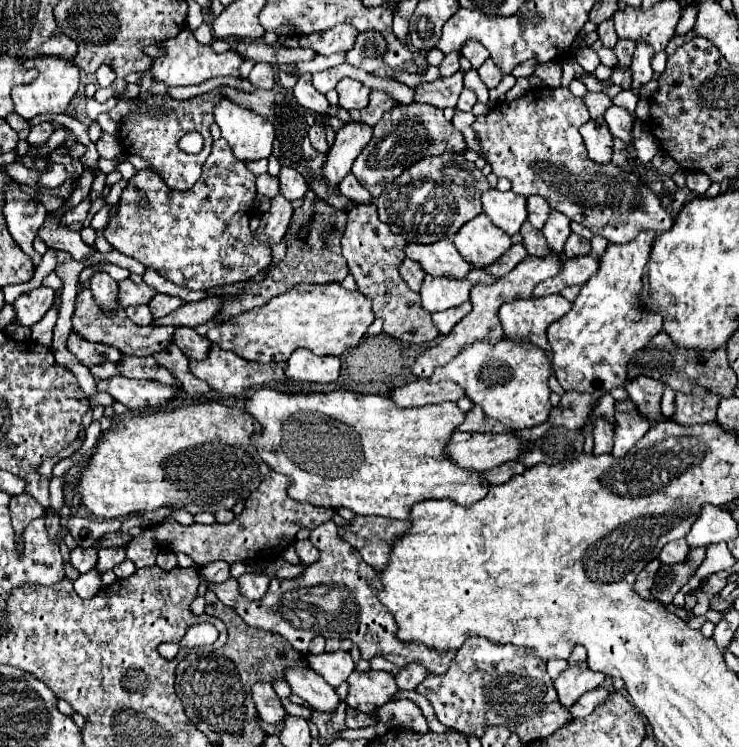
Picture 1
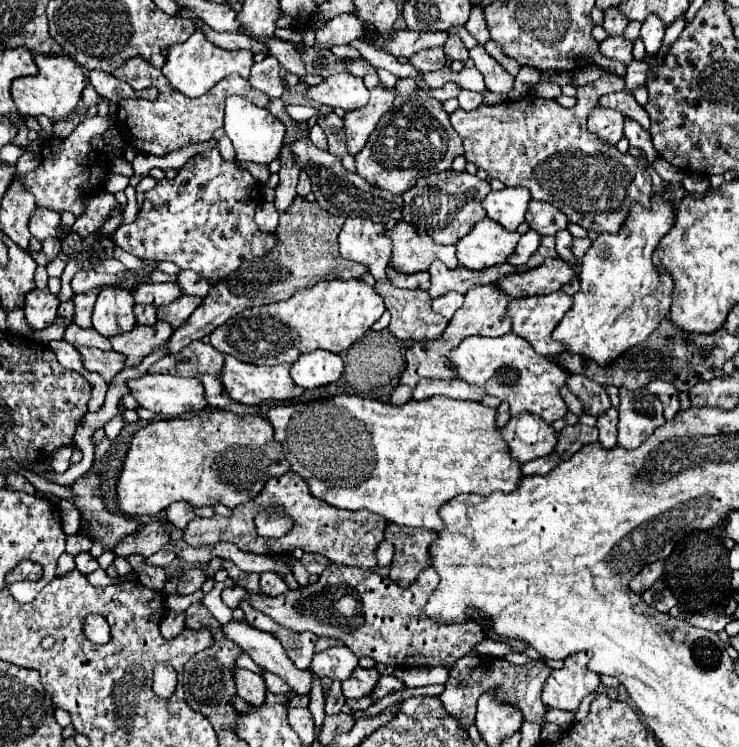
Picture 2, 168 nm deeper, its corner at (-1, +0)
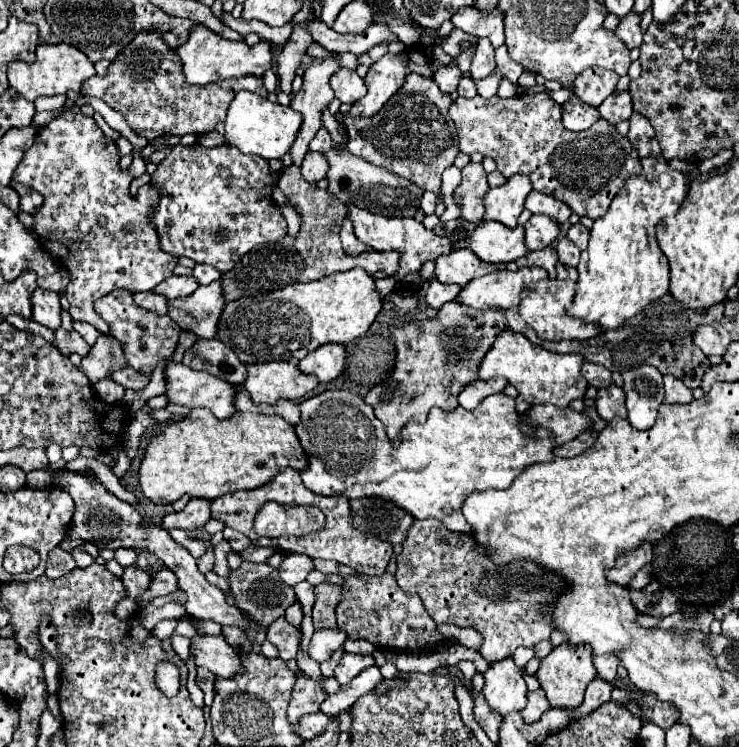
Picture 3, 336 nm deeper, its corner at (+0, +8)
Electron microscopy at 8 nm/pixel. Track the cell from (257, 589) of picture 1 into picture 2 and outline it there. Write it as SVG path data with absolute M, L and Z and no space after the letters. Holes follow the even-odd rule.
M261 573L259 589L261 589L261 593L275 597L279 593L285 593L287 591L287 585L285 585L285 581L277 573Z

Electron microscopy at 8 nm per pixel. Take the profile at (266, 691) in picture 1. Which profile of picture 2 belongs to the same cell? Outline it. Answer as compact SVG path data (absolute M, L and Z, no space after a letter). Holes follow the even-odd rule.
M237 669L235 681L237 681L237 695L241 699L245 699L247 703L251 703L255 707L261 707L265 703L267 685L261 675L247 671L247 669Z

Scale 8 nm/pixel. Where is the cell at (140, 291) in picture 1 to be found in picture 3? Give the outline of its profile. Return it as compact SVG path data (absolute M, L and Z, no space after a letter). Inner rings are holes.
M172 275L172 277L168 277L168 281L162 281L154 291L168 297L168 299L178 299L178 297L192 295L198 287L200 287L200 283L194 277Z

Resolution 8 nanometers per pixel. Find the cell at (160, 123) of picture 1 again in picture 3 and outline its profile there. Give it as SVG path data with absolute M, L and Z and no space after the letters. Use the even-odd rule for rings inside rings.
M146 29L138 33L130 41L130 45L126 45L120 55L110 63L104 77L94 75L82 83L84 95L104 99L110 107L124 115L126 123L132 127L134 133L146 139L156 139L166 131L172 135L204 135L214 131L214 127L224 121L226 109L238 91L252 91L256 95L260 93L262 97L268 95L262 79L256 77L234 77L232 81L222 81L206 87L186 83L186 77L182 73L182 61L178 59L176 49L168 49L166 41L156 29Z

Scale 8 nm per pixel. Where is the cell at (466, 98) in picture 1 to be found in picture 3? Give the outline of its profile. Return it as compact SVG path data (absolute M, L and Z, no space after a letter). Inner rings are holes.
M462 77L462 79L460 79L458 93L460 93L462 97L476 97L476 95L478 95L478 93L476 93L476 85L474 85L474 81L472 81L470 77Z

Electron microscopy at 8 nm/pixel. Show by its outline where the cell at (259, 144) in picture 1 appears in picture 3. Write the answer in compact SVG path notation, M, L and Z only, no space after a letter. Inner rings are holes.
M240 91L228 109L224 125L226 125L226 133L224 133L226 143L238 147L242 153L262 155L264 159L282 159L290 151L300 131L302 115L290 107L272 103L256 93Z

